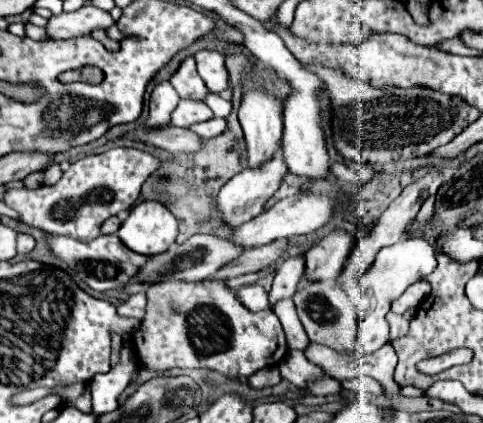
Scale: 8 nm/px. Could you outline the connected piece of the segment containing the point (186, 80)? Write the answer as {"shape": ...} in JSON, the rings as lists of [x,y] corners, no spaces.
{"shape":[[[188,57],[180,69],[174,73],[174,77],[170,79],[172,87],[176,89],[176,93],[180,95],[180,99],[192,99],[192,101],[204,101],[204,97],[208,95],[208,89],[204,87],[204,81],[200,79],[198,71],[196,71],[196,63],[192,57]]]}

